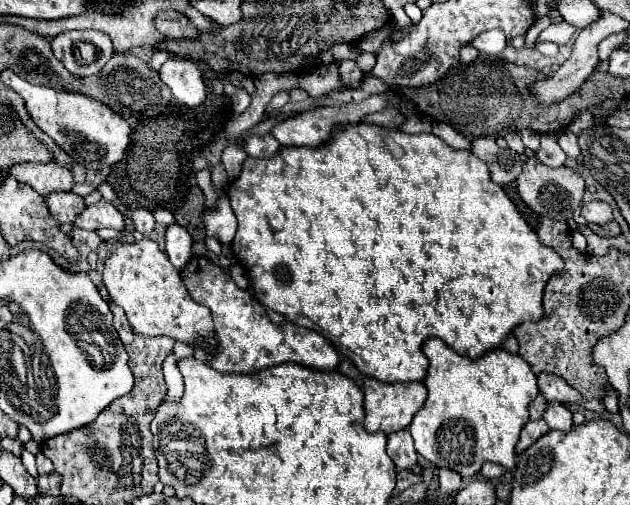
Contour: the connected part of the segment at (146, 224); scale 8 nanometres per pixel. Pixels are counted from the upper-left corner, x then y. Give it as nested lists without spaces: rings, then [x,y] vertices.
[[[128,208],[124,216],[132,220],[132,224],[134,224],[134,232],[136,232],[138,236],[146,236],[146,234],[154,228],[152,212],[146,212],[144,208]]]

